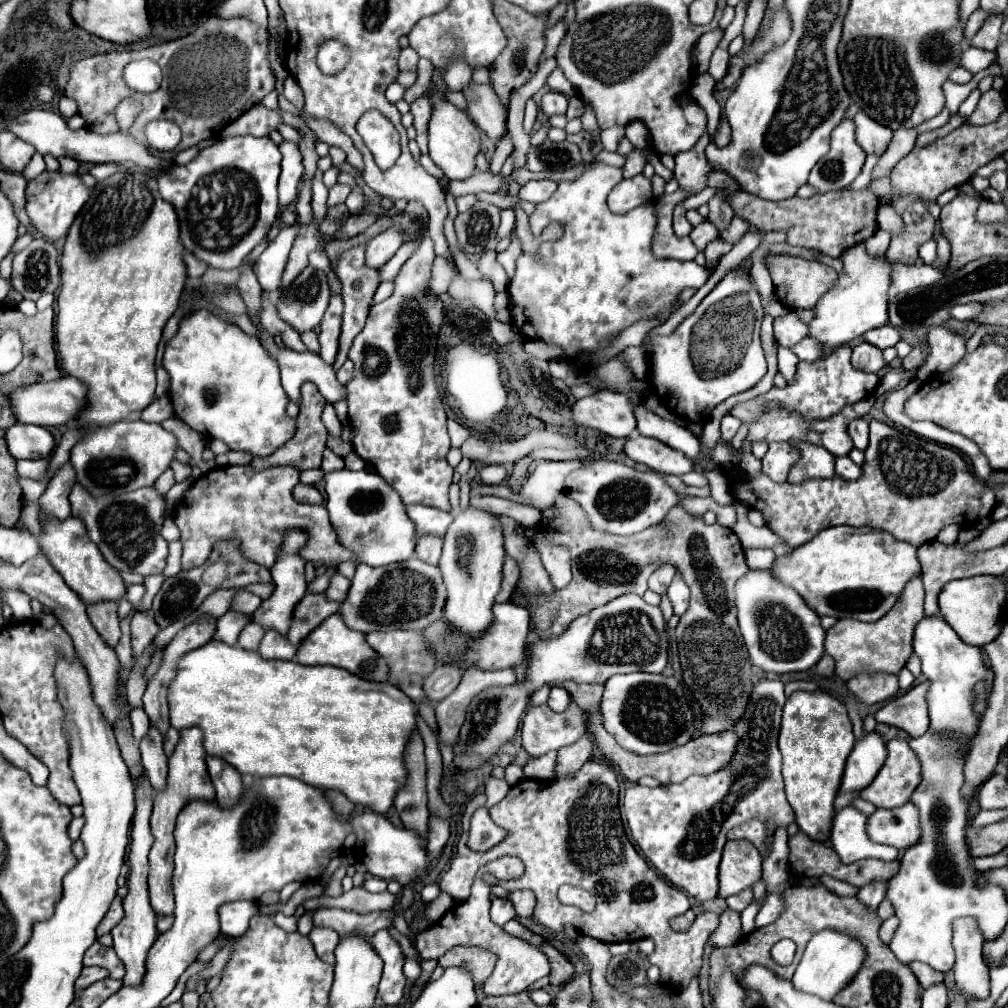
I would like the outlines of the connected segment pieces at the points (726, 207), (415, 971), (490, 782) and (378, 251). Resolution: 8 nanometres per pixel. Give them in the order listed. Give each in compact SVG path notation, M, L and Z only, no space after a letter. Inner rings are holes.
M720 192L718 196L714 196L714 198L708 202L708 206L710 206L708 220L718 228L718 232L722 232L722 230L732 222L732 216L734 216L730 204L724 200L724 194Z
M406 958L406 962L404 962L404 974L406 974L406 978L410 978L410 980L416 980L418 976L420 976L420 962L416 960L416 958Z
M492 776L486 778L486 796L488 796L486 806L498 804L508 794L508 790L510 790L510 786L506 784L506 780L498 780L498 778L492 778Z
M382 232L374 236L366 246L366 264L374 270L380 270L402 246L400 232Z

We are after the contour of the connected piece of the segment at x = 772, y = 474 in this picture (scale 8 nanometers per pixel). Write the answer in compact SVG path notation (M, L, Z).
M776 442L770 444L766 456L762 458L762 472L772 480L772 482L786 482L790 468L798 462L800 450L794 448L788 442Z

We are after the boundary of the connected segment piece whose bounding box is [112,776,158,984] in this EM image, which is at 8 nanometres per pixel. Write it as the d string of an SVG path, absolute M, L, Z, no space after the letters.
M142 776L136 784L136 814L132 820L132 842L130 842L130 876L128 876L128 894L124 898L124 918L114 926L112 938L114 938L114 950L120 956L120 960L126 966L126 976L122 978L124 984L140 984L144 972L146 972L146 954L150 946L154 944L158 930L156 930L156 914L150 908L148 902L148 850L152 846L152 834L150 834L150 814L152 814L152 796L154 788L148 786L146 778Z

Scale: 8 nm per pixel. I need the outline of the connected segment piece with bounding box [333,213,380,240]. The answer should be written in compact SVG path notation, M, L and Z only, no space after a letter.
M375 214L350 215L344 225L339 229L333 239L347 240L364 232L376 220L380 218Z

